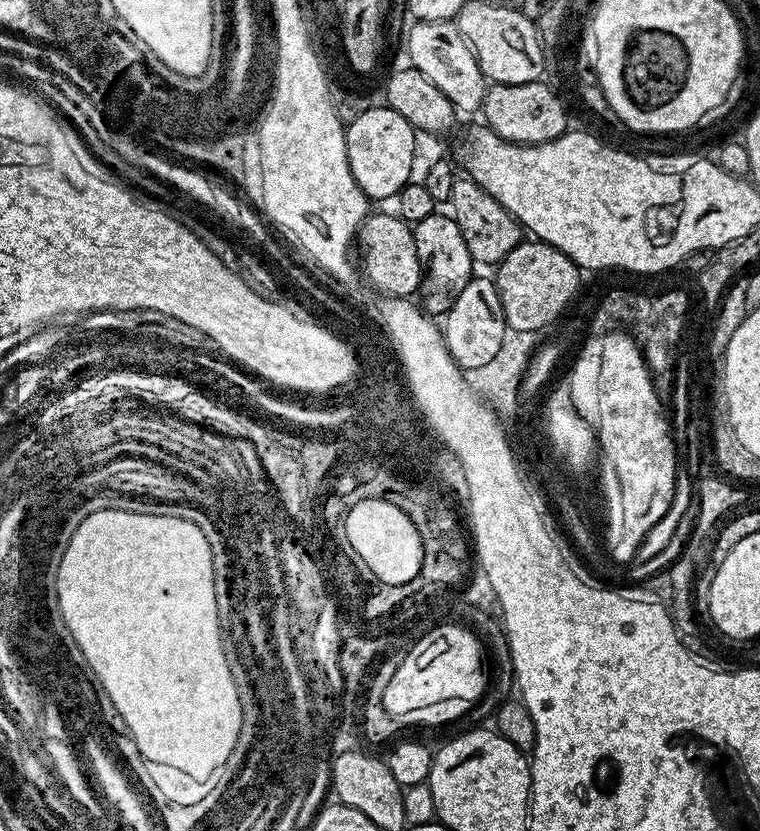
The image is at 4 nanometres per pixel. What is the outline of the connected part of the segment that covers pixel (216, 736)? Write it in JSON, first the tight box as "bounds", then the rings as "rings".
{"bounds":[56,506,242,781],"rings":[[[104,506],[99,510],[89,511],[76,524],[73,536],[62,554],[62,562],[56,575],[56,605],[62,610],[64,627],[70,630],[74,642],[86,654],[92,667],[91,675],[102,682],[103,695],[109,704],[118,706],[122,722],[132,735],[134,748],[143,755],[145,761],[162,762],[174,766],[177,771],[188,774],[190,778],[207,781],[215,776],[230,750],[238,739],[239,727],[242,726],[242,709],[238,702],[238,693],[234,681],[226,666],[223,653],[223,640],[219,638],[218,609],[215,606],[215,590],[218,582],[214,578],[215,570],[211,568],[211,546],[206,542],[206,534],[194,526],[194,522],[182,522],[178,514],[172,516],[151,516],[148,512],[129,510],[123,506]]]}

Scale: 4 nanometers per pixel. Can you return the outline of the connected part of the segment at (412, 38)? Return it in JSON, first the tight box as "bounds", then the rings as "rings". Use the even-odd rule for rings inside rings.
{"bounds":[407,20,486,113],"rings":[[[416,20],[413,25],[408,32],[407,63],[426,74],[426,78],[430,78],[430,82],[434,82],[434,86],[446,94],[453,108],[461,113],[472,112],[475,108],[477,111],[484,102],[486,81],[472,47],[456,29],[455,23],[447,20]]]}

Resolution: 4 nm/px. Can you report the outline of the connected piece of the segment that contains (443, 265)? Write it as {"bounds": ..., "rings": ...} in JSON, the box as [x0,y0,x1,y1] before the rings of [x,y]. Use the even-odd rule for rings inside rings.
{"bounds":[414,214,474,318],"rings":[[[433,214],[430,218],[422,218],[422,222],[414,226],[420,263],[418,304],[433,318],[443,317],[444,313],[450,310],[450,306],[454,306],[458,294],[466,290],[468,281],[474,276],[474,265],[470,258],[470,250],[466,250],[466,241],[462,239],[462,230],[458,230],[451,215],[440,215]]]}

